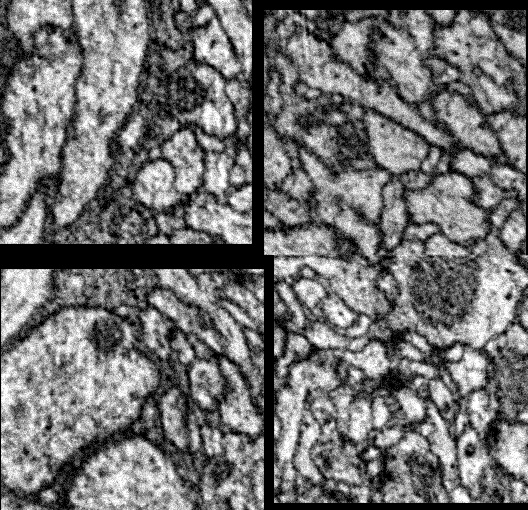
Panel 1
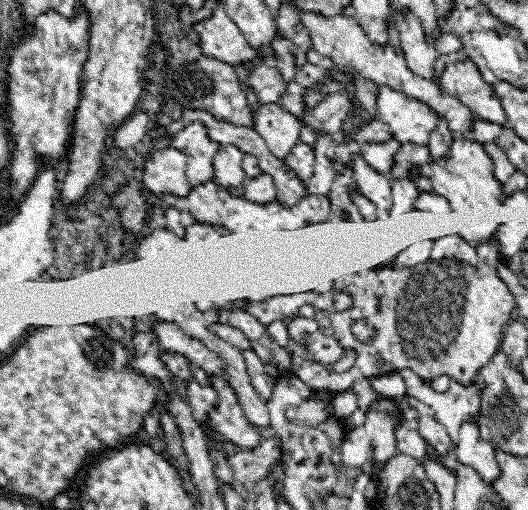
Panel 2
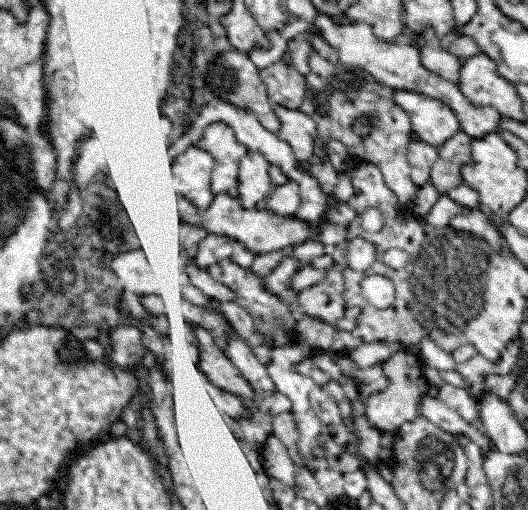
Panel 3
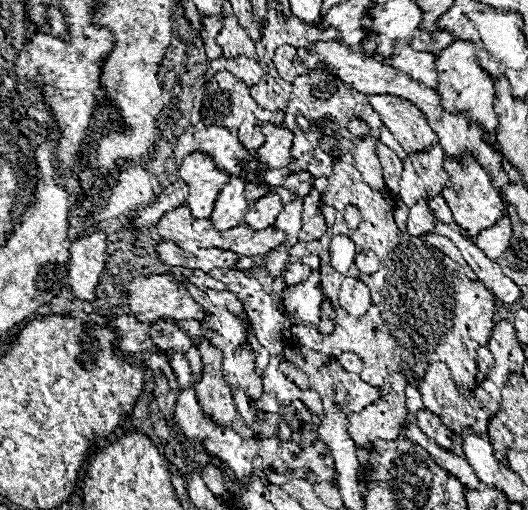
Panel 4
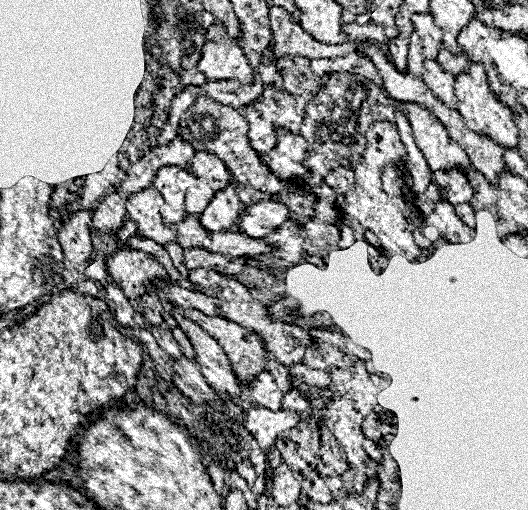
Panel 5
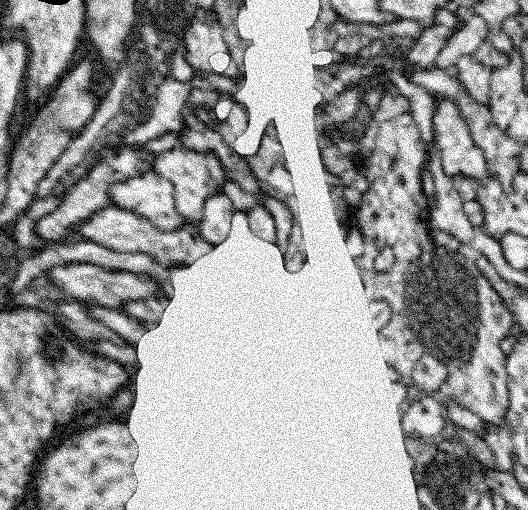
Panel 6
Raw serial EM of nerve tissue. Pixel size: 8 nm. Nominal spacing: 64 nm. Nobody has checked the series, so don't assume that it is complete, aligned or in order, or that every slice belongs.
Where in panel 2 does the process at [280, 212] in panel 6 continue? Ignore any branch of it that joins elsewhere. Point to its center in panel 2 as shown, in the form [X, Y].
[302, 159]

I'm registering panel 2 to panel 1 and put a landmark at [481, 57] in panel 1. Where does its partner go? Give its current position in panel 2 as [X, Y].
[479, 25]

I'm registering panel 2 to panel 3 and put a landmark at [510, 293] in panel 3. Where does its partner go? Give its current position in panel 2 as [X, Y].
[488, 319]

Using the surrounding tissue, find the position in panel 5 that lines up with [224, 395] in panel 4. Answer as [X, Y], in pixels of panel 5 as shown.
[232, 375]

